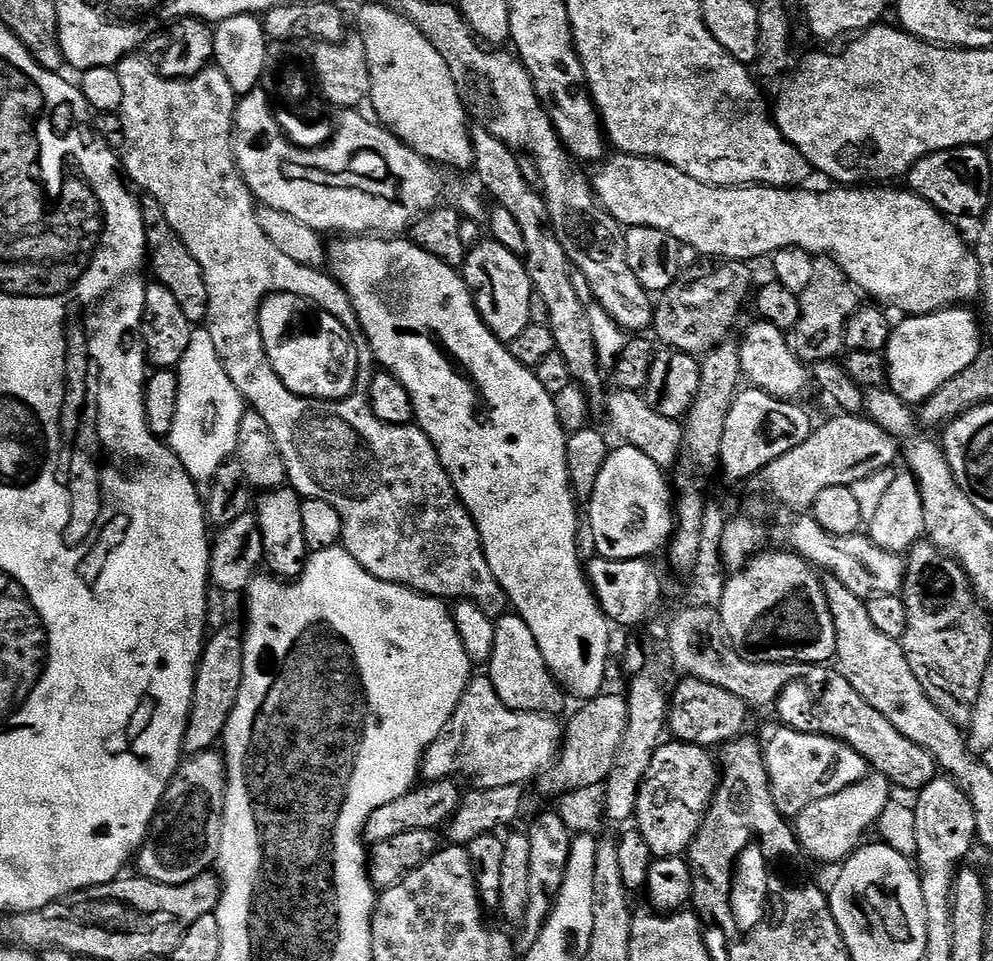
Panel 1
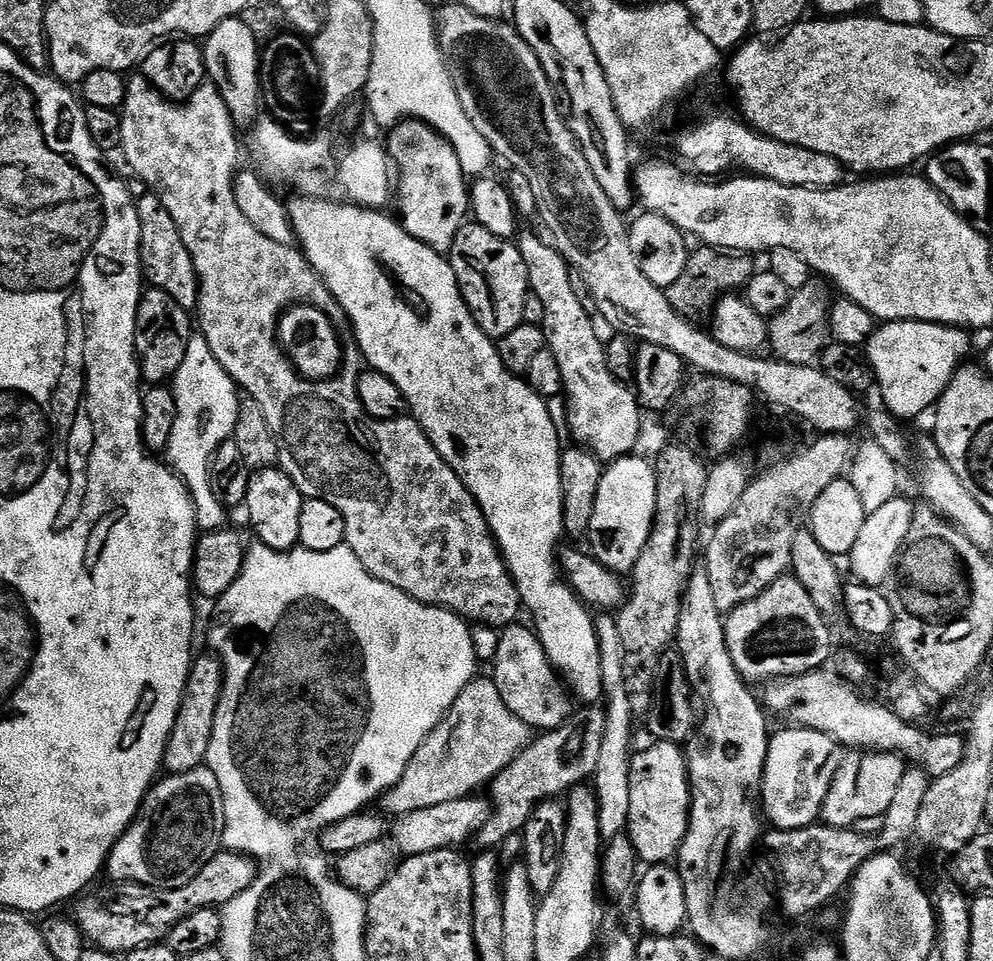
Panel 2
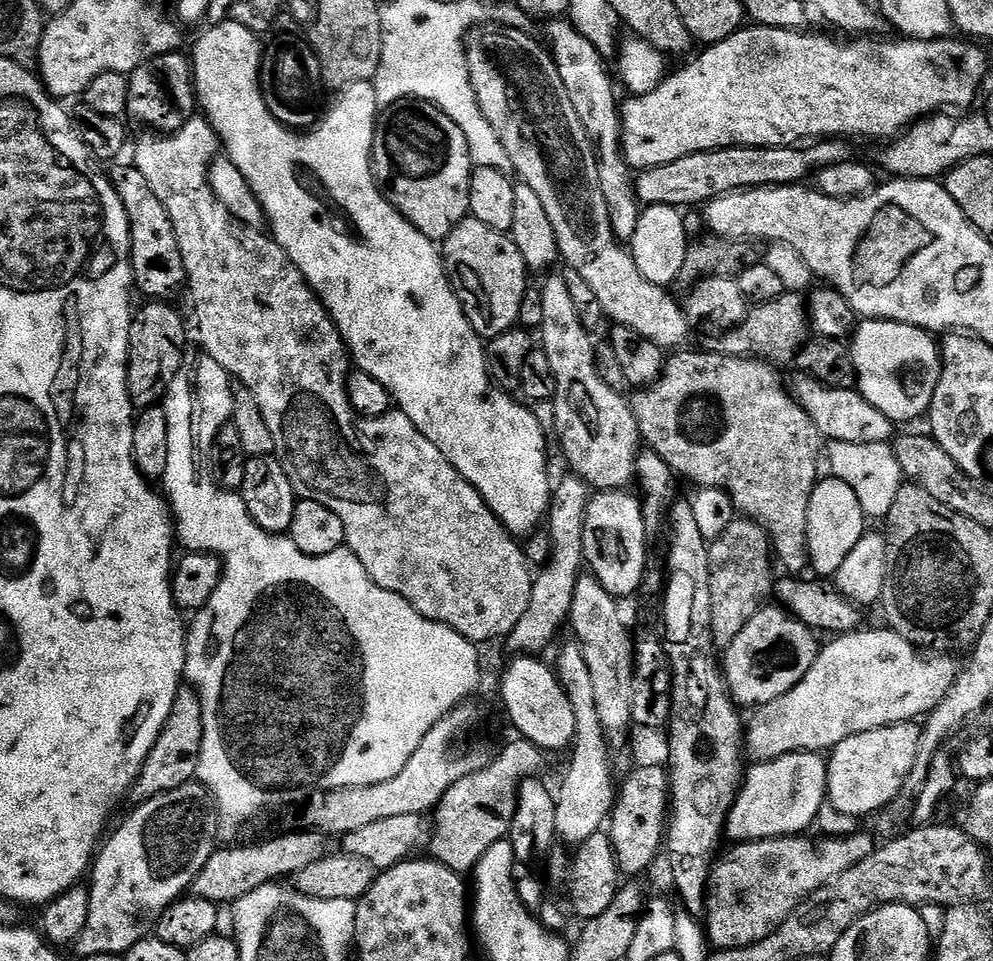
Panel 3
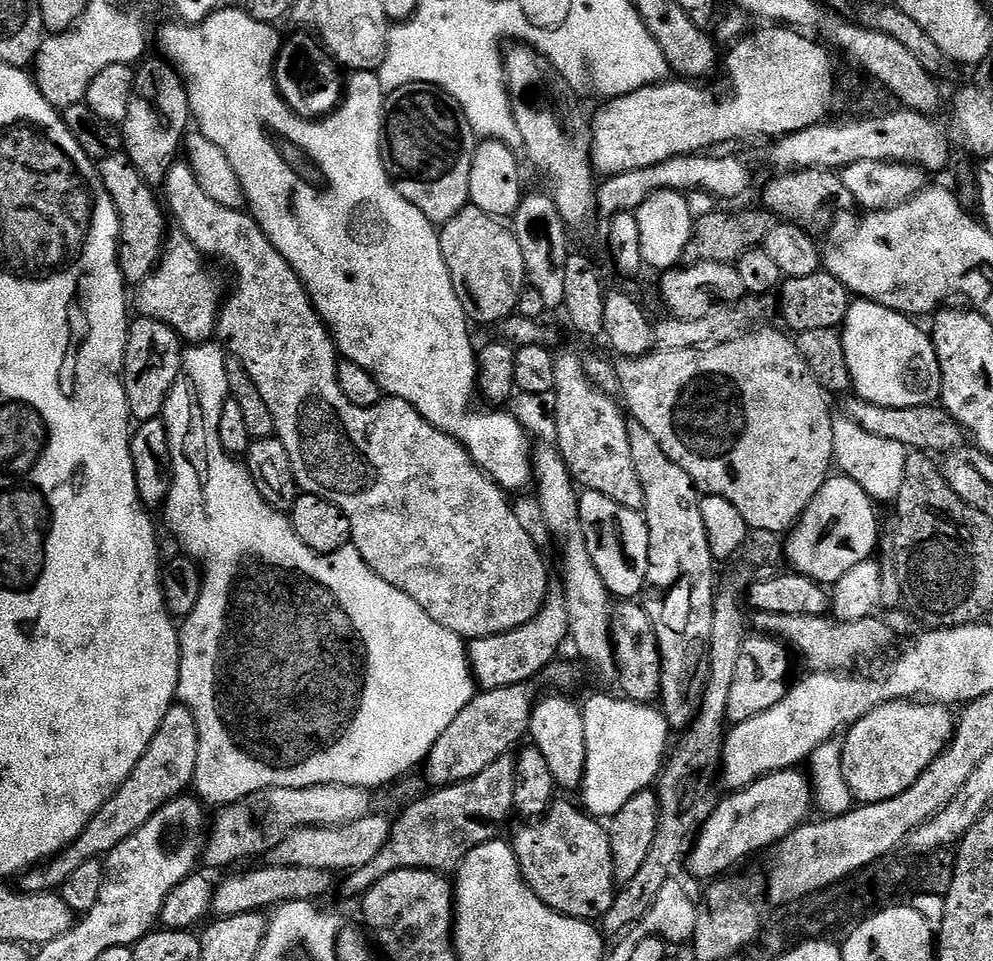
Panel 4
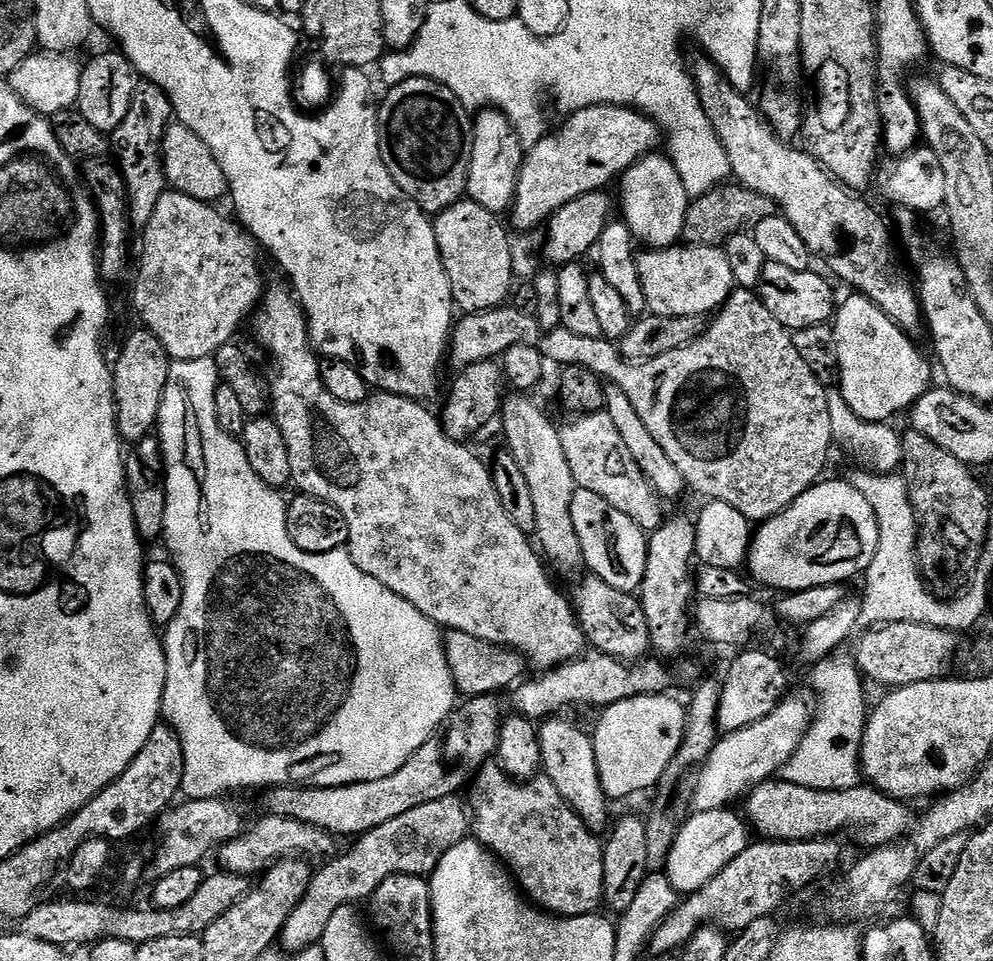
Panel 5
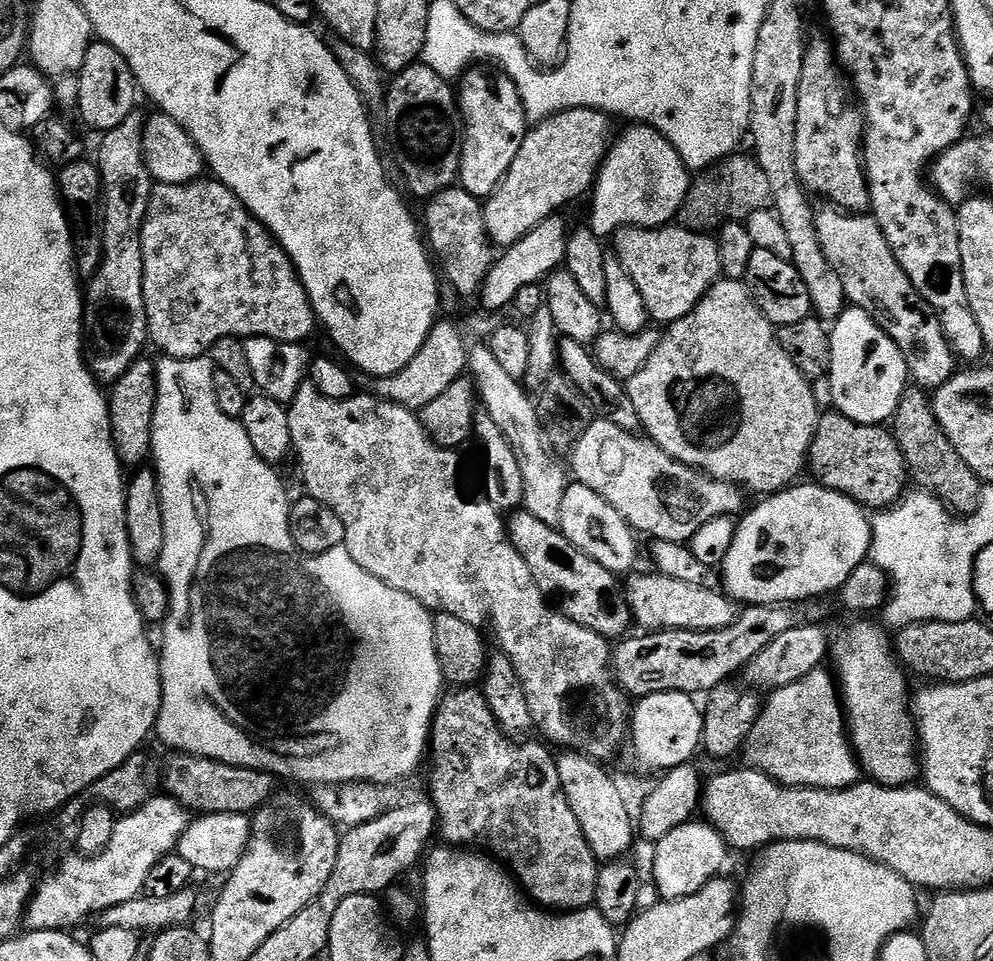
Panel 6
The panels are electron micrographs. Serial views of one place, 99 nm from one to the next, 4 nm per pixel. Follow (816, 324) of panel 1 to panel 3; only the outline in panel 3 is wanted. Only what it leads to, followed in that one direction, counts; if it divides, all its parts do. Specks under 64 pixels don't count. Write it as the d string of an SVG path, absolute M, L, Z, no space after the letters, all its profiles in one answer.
M783 292L770 302L749 307L741 324L727 329L718 344L718 351L724 356L750 356L765 358L774 362L799 357L804 345L810 339L810 304L801 293Z

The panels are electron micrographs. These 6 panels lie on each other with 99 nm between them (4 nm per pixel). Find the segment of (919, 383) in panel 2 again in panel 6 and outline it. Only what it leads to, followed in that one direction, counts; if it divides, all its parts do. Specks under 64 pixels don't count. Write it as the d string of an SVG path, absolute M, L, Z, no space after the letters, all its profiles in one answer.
M845 308L840 319L831 325L832 333L832 361L828 367L826 383L832 391L832 404L835 411L841 412L846 418L850 418L859 424L874 424L884 426L895 417L898 410L898 402L902 402L904 393L910 387L910 377L906 358L902 358L902 350L894 346L894 342L875 322L866 314L866 310Z

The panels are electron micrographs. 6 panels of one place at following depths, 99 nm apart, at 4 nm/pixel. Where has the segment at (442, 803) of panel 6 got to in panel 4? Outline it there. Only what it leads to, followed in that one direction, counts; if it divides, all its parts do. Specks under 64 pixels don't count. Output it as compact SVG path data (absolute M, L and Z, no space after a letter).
M559 800L545 815L524 822L510 836L512 850L520 864L522 878L544 905L575 920L596 922L610 910L618 891L608 829L603 823L591 820L588 817L591 815L575 803Z

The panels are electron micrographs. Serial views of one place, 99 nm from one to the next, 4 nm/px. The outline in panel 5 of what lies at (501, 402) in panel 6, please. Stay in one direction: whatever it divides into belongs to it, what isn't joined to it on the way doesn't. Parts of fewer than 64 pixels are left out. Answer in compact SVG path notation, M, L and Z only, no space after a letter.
M512 394L505 399L498 417L499 423L504 423L504 440L508 443L505 445L530 485L536 523L534 536L539 551L556 564L565 564L568 568L581 567L584 564L582 542L578 542L578 530L574 530L574 518L570 514L570 502L574 502L577 489L574 474L570 474L566 450L562 450L560 428L552 425L551 418L532 398L528 394Z

